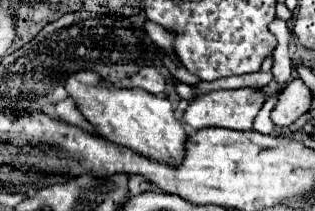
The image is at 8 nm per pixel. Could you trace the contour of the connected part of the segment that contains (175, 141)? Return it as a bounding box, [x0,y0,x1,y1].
[65,73,187,167]

